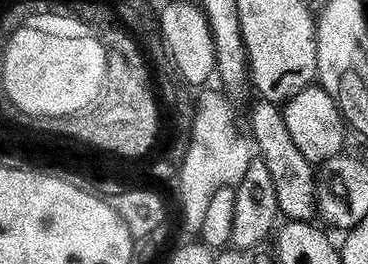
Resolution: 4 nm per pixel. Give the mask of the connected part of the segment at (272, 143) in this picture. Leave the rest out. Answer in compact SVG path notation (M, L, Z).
M260 100L251 113L251 134L252 140L258 149L260 158L267 165L275 180L276 197L279 198L279 207L281 215L290 222L312 222L317 215L317 171L314 164L309 163L307 159L295 147L295 143L291 141L291 133L288 132L287 123L284 112L274 103Z

